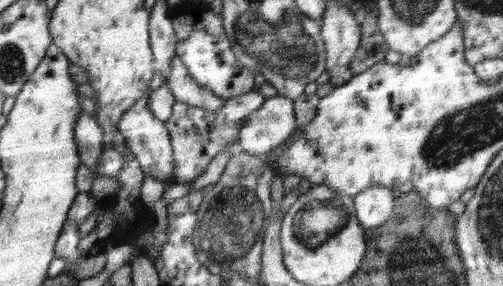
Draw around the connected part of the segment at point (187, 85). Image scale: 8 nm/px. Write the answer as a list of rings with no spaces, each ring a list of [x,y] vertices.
[[[177,53],[171,61],[171,71],[169,71],[167,79],[167,87],[177,102],[201,107],[201,109],[207,109],[207,111],[219,111],[225,105],[226,99],[193,82]]]

